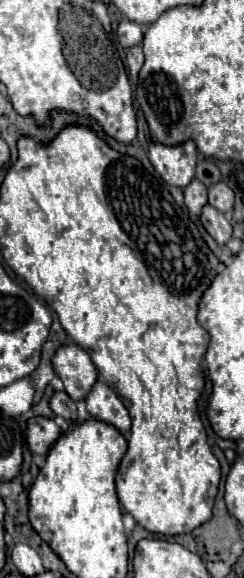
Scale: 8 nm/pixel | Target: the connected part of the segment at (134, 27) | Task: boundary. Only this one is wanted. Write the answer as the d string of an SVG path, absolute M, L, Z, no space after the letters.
M127 18L121 20L119 28L117 28L117 38L119 38L119 44L123 48L131 48L131 46L139 46L141 40L143 40L143 28Z

